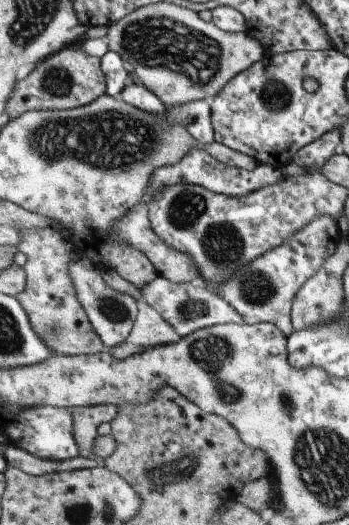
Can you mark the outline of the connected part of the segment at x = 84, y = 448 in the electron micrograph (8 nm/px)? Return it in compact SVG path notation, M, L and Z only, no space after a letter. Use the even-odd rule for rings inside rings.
M95 405L89 407L76 406L74 408L69 408L69 411L71 411L71 415L73 415L74 418L74 435L75 441L78 442L79 450L81 451L80 456L98 459L101 465L103 465L104 460L99 459L97 455L95 455L95 441L99 436L99 425L113 423L113 421L117 419L117 415L119 415L119 408L119 406L115 405Z

